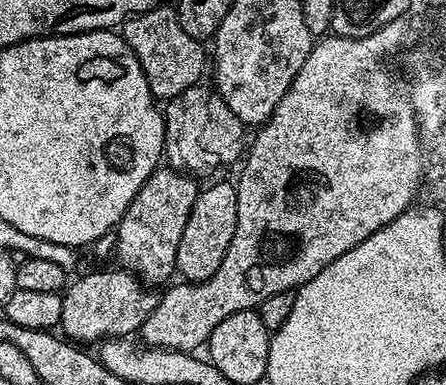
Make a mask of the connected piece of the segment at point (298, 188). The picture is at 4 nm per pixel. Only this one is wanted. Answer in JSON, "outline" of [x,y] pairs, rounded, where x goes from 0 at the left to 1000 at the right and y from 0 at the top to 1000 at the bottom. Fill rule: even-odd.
{"outline":[[[859,70],[841,81],[830,96],[760,96],[753,91],[729,91],[704,114],[702,130],[693,135],[693,151],[670,174],[670,195],[643,226],[635,257],[617,278],[617,288],[605,299],[603,312],[574,338],[576,358],[554,387],[554,405],[547,410],[545,431],[549,442],[540,449],[540,462],[529,462],[531,486],[531,587],[527,610],[518,610],[518,642],[509,642],[509,662],[500,662],[500,683],[473,725],[439,735],[404,735],[406,740],[381,738],[377,748],[359,764],[348,808],[330,818],[330,829],[316,842],[312,875],[327,899],[377,901],[397,906],[404,917],[442,912],[442,904],[457,899],[469,883],[473,860],[500,839],[527,808],[554,808],[576,803],[599,777],[619,761],[643,761],[664,756],[677,740],[686,740],[733,683],[751,683],[760,662],[778,662],[787,642],[814,631],[841,600],[850,600],[861,584],[874,584],[910,543],[919,540],[933,519],[937,496],[946,486],[946,426],[939,405],[924,390],[926,345],[908,345],[908,312],[890,314],[890,304],[872,304],[872,273],[890,262],[890,252],[872,252],[872,221],[863,221],[863,190],[854,190],[854,148],[863,148],[863,127],[872,117],[890,117],[890,75],[865,75]]]}

